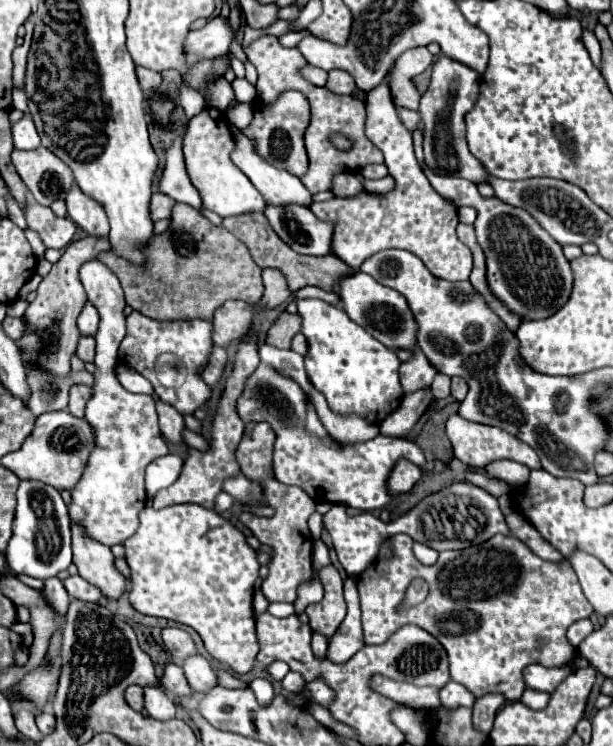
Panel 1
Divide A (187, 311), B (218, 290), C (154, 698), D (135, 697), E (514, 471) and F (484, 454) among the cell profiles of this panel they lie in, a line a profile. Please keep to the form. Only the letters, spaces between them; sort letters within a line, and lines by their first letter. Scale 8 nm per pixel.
A B
C
D
E
F

